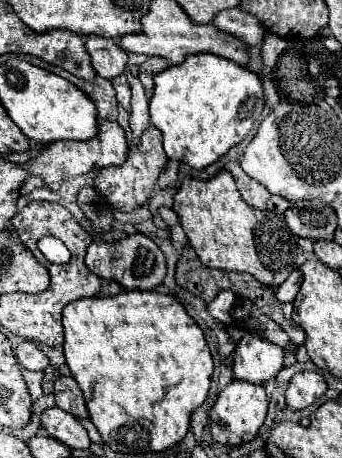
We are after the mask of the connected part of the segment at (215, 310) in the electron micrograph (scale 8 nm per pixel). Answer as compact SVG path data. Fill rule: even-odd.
M220 290L218 296L208 304L208 312L210 312L216 320L220 320L220 322L224 322L224 324L230 324L230 322L232 322L230 310L232 310L234 302L236 302L236 294L234 294L232 290Z

